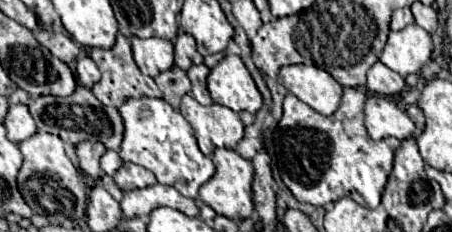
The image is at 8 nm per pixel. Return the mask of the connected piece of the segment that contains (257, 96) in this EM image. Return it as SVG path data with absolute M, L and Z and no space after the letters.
M225 55L211 69L207 85L211 99L217 105L233 109L235 113L243 109L247 109L249 113L257 113L263 105L263 97L239 55Z

